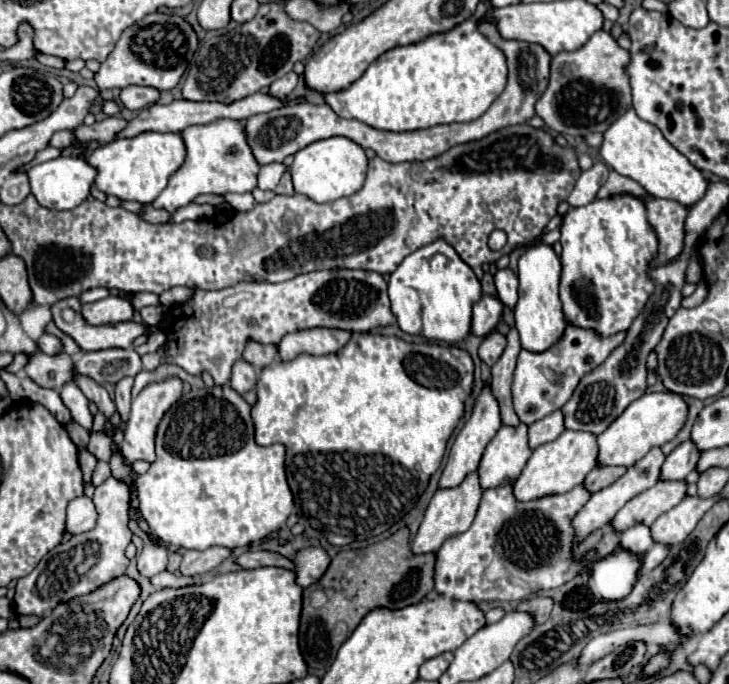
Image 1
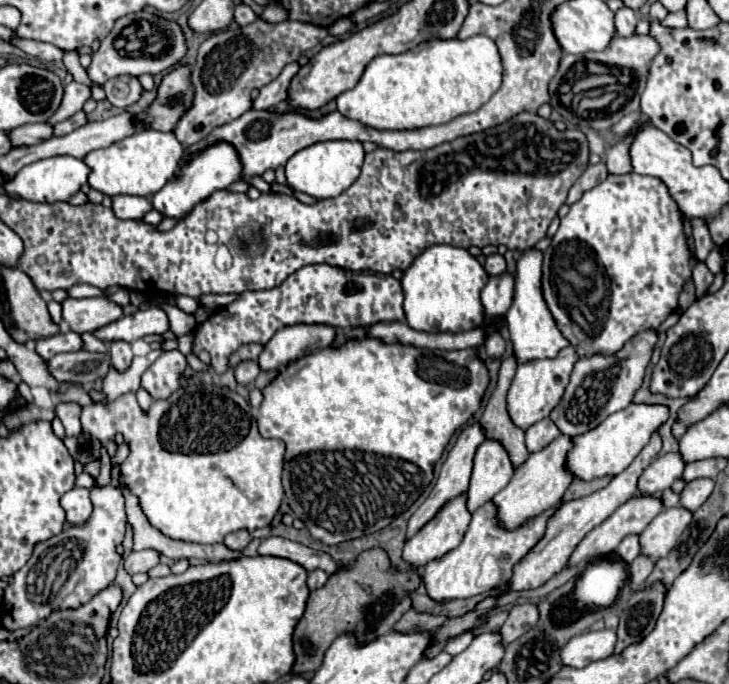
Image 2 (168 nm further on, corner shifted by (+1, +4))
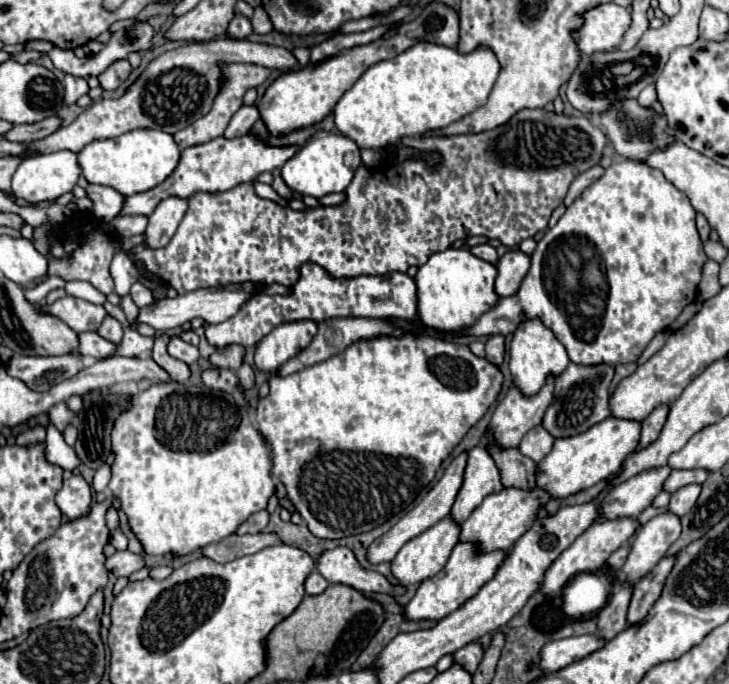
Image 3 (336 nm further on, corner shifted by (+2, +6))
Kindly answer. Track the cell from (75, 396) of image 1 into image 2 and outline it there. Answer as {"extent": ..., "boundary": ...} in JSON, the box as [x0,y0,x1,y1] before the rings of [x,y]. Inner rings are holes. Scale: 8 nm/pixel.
{"extent":[56,404,82,436],"boundary":[[[58,404],[56,416],[62,420],[66,428],[66,436],[78,436],[80,434],[80,412],[82,408],[78,404]]]}

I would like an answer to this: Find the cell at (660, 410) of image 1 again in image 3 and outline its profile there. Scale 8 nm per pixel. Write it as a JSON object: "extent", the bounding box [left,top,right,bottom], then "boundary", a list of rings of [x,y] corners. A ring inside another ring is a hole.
{"extent":[537,416,641,498],"boundary":[[[609,416],[581,436],[569,436],[569,440],[555,440],[553,450],[537,464],[537,468],[541,470],[541,474],[537,476],[537,486],[549,490],[553,498],[565,498],[579,490],[591,488],[601,480],[607,480],[613,472],[621,468],[625,456],[629,456],[629,452],[637,448],[639,434],[641,422]]]}

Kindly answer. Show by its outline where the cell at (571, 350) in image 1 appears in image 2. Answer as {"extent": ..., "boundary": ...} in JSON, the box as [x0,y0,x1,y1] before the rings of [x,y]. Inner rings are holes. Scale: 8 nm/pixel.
{"extent":[506,346,578,430],"boundary":[[[568,346],[552,360],[534,360],[534,362],[526,362],[526,364],[518,366],[516,376],[508,388],[508,398],[506,398],[508,416],[518,428],[526,430],[532,424],[548,418],[548,414],[554,410],[554,406],[560,402],[560,398],[564,394],[564,388],[570,378],[570,370],[576,360],[578,358],[574,354],[574,348]]]}

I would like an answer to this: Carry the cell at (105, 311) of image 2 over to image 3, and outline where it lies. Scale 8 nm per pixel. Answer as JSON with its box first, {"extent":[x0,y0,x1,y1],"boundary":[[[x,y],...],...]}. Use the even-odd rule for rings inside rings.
{"extent":[41,296,107,332],"boundary":[[[65,296],[65,298],[57,300],[51,306],[43,304],[41,310],[47,312],[47,314],[53,314],[57,318],[61,318],[75,332],[99,330],[101,322],[107,316],[107,312],[105,312],[103,306],[97,306],[97,304],[91,304],[87,300],[79,300],[79,298],[73,298],[73,296]]]}

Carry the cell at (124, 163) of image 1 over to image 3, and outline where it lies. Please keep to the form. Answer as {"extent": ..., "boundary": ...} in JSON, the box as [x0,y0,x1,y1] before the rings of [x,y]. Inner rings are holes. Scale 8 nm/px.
{"extent":[79,130,181,196],"boundary":[[[133,130],[119,138],[95,140],[79,152],[79,166],[89,184],[111,186],[123,196],[145,192],[161,184],[177,166],[181,150],[171,134],[163,130]]]}

